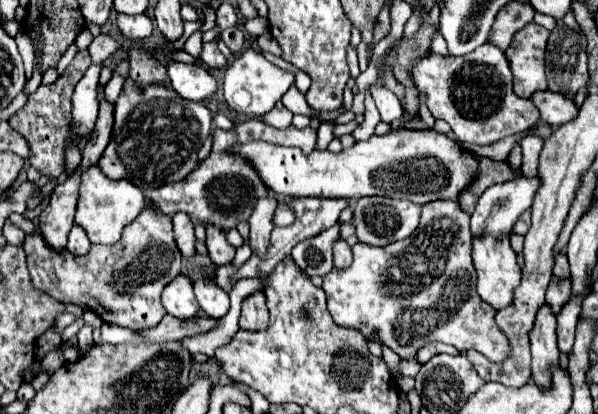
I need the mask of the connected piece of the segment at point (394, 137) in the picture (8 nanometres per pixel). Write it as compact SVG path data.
M395 130L385 136L355 142L339 154L317 148L311 154L303 154L301 148L285 148L269 142L239 144L235 152L251 160L263 184L281 198L325 196L357 200L363 196L387 196L423 206L433 200L457 200L459 192L467 188L477 174L477 158L435 130Z

